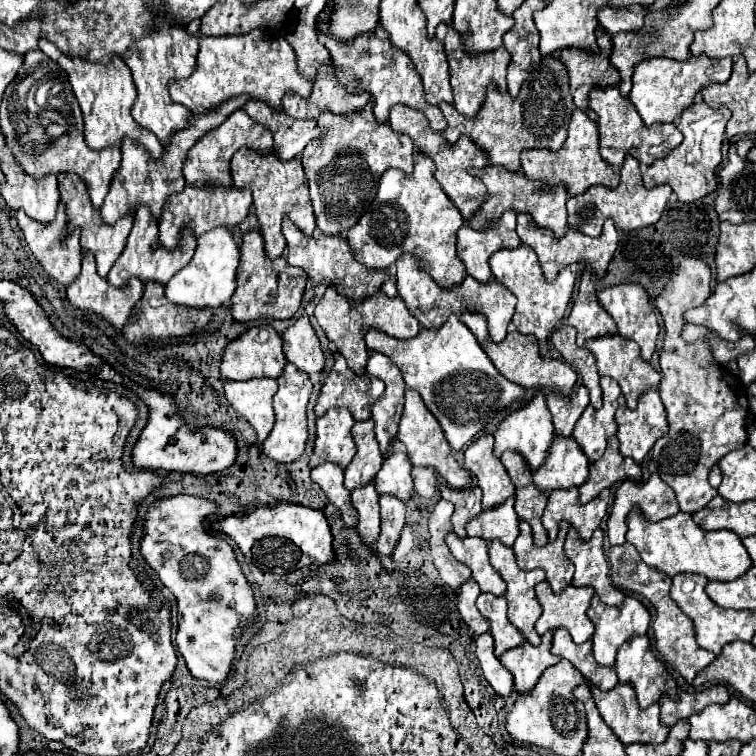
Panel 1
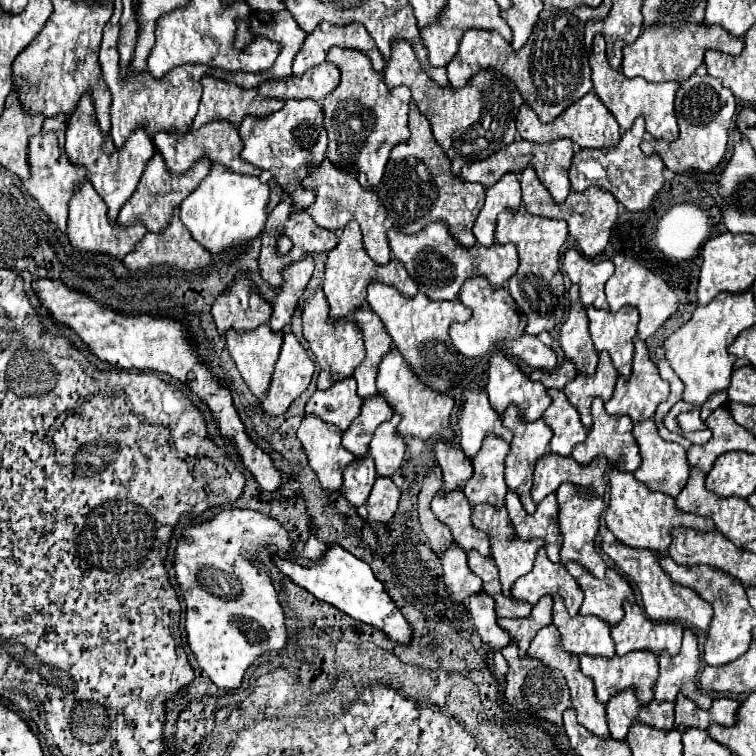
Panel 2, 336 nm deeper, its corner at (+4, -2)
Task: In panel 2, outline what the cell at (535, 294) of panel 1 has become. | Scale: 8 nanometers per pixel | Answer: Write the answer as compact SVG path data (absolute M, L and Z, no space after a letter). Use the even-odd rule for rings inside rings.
M502 212L498 216L496 224L496 242L498 244L514 244L520 256L520 266L516 274L510 278L508 290L520 308L520 312L526 316L526 332L528 334L540 334L552 330L562 314L564 314L564 280L560 274L560 248L566 242L568 230L564 220L546 220L540 216L530 216L526 212Z

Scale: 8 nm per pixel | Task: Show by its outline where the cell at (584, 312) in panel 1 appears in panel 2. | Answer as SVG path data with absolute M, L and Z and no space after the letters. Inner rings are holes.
M568 250L564 254L564 272L570 276L572 284L580 286L580 300L584 306L594 306L608 310L604 284L614 274L614 264L610 260L590 260L578 250Z

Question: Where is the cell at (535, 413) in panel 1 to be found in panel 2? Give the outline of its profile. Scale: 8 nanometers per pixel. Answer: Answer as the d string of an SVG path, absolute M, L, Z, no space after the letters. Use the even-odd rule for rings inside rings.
M492 352L490 356L490 368L488 368L488 398L492 408L498 412L498 416L502 416L508 406L516 406L518 408L518 416L526 422L534 422L538 418L542 418L544 410L550 406L550 396L546 392L546 388L540 382L532 382L518 366L514 366L504 352Z

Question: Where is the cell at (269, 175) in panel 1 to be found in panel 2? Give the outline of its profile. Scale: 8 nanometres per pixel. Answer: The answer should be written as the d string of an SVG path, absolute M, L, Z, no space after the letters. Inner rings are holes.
M286 100L284 108L268 118L246 116L238 132L244 144L240 158L260 170L268 170L282 192L292 198L294 212L310 208L316 196L302 188L302 180L310 172L310 166L318 166L324 160L326 130L322 126L322 106L314 100Z

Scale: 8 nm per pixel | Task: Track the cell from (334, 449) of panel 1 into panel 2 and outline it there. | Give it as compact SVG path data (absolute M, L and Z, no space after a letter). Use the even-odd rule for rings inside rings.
M348 378L332 384L328 390L316 390L306 404L306 414L336 424L342 432L360 414L362 400L356 394L356 380Z

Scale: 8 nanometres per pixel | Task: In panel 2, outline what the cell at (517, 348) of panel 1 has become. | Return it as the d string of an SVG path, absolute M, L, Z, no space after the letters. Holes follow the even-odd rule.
M470 278L464 282L460 290L460 300L472 310L472 318L464 324L452 324L450 326L450 340L468 358L482 358L502 346L506 354L516 356L524 360L530 368L534 370L554 370L556 368L556 354L552 348L544 346L536 336L530 336L524 332L526 328L526 318L518 314L518 308L508 294L506 288L492 288L486 278Z

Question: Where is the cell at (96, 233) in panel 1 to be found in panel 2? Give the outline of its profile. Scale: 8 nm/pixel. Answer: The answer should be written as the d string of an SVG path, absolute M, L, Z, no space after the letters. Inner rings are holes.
M88 94L82 96L82 100L78 102L78 108L74 110L74 114L70 118L70 126L66 132L66 154L68 154L68 160L76 168L80 168L80 166L86 168L90 184L94 186L94 190L102 196L102 200L108 206L108 220L110 222L116 222L120 208L134 194L134 188L138 186L138 180L146 168L146 160L150 160L150 156L154 156L154 150L156 150L154 144L150 142L150 138L142 130L136 130L128 138L122 152L116 150L110 136L104 136L94 120L94 108L92 108L90 96Z

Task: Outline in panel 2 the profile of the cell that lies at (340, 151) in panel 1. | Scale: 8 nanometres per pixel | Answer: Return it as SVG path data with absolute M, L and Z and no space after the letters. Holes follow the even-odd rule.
M332 48L326 60L340 70L338 88L324 100L324 128L328 132L326 158L334 166L352 172L366 190L374 190L382 180L392 148L396 144L402 144L402 140L410 136L410 90L406 86L388 90L384 86L382 74L374 72L370 60L362 52L348 48Z

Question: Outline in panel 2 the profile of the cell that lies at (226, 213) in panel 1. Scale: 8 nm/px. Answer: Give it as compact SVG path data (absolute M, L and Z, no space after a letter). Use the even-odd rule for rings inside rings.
M210 122L210 124L204 124L200 130L196 132L188 132L186 136L176 136L176 134L168 134L168 132L158 132L154 134L154 144L158 148L158 152L162 154L162 158L166 160L166 168L168 172L174 176L174 174L184 174L188 172L194 162L202 160L204 156L212 162L212 164L222 164L226 168L230 168L232 172L238 172L238 174L246 174L246 176L260 176L260 168L244 162L240 158L240 150L242 150L242 142L240 142L240 136L238 136L238 130L230 124L230 122Z

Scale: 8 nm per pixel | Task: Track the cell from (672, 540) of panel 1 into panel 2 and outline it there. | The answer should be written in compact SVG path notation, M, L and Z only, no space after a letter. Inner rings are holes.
M616 468L610 470L610 506L604 512L604 520L608 530L618 538L618 542L630 548L646 548L660 552L662 556L668 552L668 544L672 540L672 528L694 528L700 532L716 530L716 524L710 518L684 514L676 508L674 498L662 492L650 492L642 486L630 472L620 472Z

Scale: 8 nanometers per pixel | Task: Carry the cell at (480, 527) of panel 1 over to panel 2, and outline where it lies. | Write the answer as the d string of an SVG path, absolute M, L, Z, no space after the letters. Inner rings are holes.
M488 436L478 456L472 460L474 476L464 486L464 494L470 506L490 504L502 508L506 504L506 482L504 482L504 460L510 452L508 444L498 436Z

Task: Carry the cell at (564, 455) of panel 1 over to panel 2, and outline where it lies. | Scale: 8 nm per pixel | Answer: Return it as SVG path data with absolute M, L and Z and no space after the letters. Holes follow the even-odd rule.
M548 390L548 394L552 398L552 404L546 408L542 420L552 430L550 452L558 456L570 456L576 444L586 440L588 432L580 422L580 414L568 402L562 390Z

